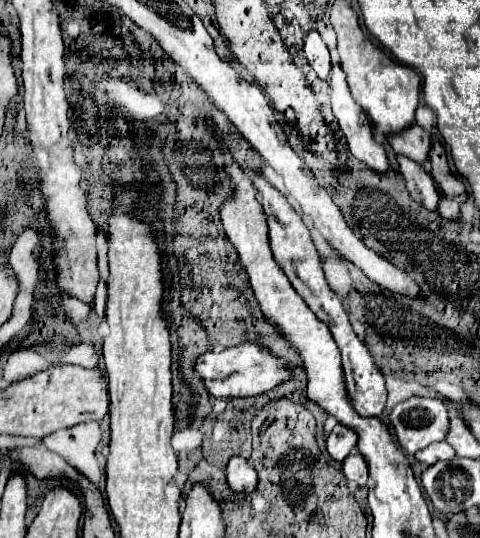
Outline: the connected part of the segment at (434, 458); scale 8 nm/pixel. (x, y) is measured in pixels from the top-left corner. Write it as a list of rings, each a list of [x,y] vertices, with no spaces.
[[[447,441],[431,443],[431,445],[425,447],[423,451],[415,453],[415,459],[417,459],[421,465],[425,465],[425,467],[429,467],[429,465],[441,461],[441,459],[453,459],[453,457],[455,457],[455,451],[453,451],[453,447],[451,447]]]

